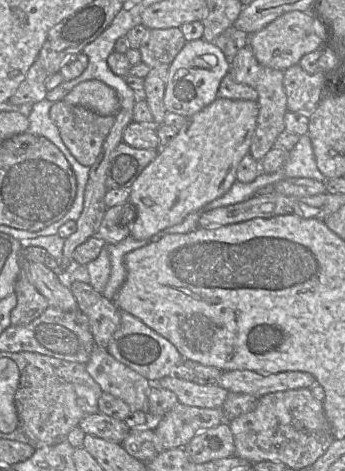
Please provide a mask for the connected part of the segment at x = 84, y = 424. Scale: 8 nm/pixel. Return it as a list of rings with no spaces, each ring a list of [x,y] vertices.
[[[101,412],[87,415],[79,422],[78,427],[86,434],[120,444],[131,430],[123,420]]]

